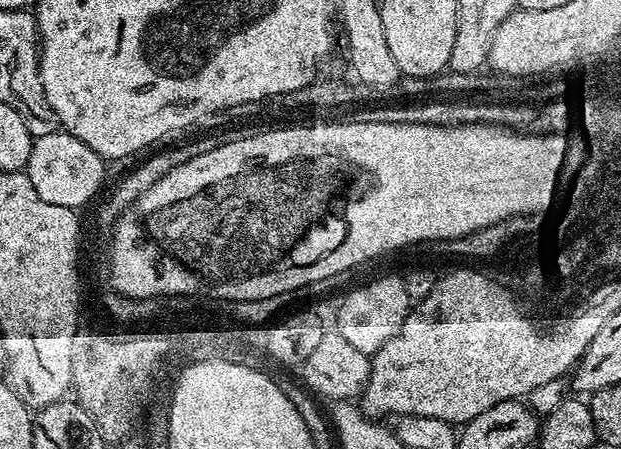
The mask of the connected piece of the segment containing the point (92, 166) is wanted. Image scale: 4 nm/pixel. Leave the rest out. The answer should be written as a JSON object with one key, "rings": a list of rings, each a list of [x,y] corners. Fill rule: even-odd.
{"rings":[[[58,130],[51,134],[36,137],[31,150],[27,175],[31,178],[31,186],[43,198],[43,202],[51,202],[51,206],[67,206],[74,210],[81,207],[96,194],[105,180],[106,161],[91,146],[79,142],[70,132]]]}

